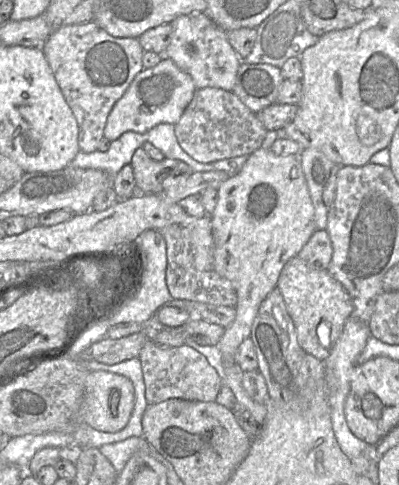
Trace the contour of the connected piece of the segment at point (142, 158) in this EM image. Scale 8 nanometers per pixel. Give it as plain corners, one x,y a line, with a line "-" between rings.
142,147
133,154
130,165
138,193
160,193
161,183
174,167
181,166
180,160
164,158
162,161
151,159

